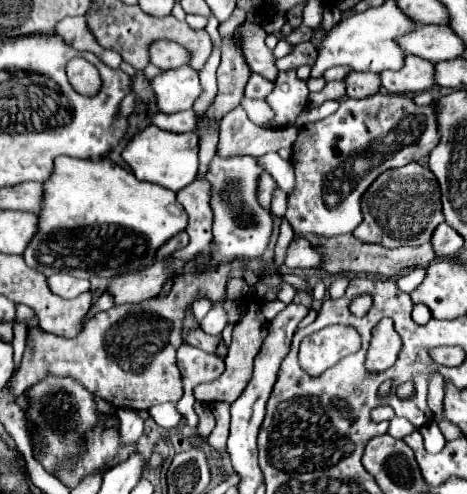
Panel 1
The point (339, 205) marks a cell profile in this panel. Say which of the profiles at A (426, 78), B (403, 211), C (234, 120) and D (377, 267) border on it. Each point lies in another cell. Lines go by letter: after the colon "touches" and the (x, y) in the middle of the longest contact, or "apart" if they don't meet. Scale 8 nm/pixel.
A: touches (400, 94)
B: touches (372, 183)
C: touches (296, 138)
D: touches (327, 237)

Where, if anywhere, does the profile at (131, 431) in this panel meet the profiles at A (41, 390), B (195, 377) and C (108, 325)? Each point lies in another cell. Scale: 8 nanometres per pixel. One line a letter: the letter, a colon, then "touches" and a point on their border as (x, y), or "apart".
A: touches (118, 418)
B: apart
C: touches (126, 408)

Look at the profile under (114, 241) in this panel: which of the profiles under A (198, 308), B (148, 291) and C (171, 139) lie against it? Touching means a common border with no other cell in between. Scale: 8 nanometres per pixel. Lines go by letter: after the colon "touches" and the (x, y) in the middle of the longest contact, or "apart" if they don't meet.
A: apart
B: touches (134, 272)
C: touches (152, 182)

